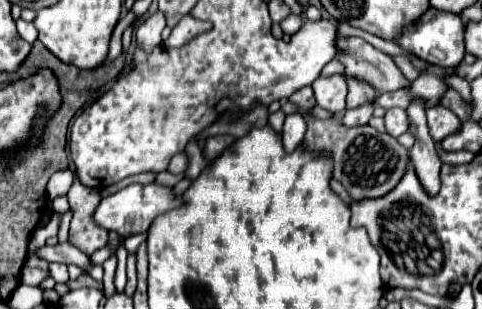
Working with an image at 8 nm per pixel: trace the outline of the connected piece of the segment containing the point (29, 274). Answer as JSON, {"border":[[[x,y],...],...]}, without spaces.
{"border":[[[24,268],[22,270],[22,280],[30,286],[38,286],[46,276],[48,276],[48,270],[38,270],[38,268]]]}

